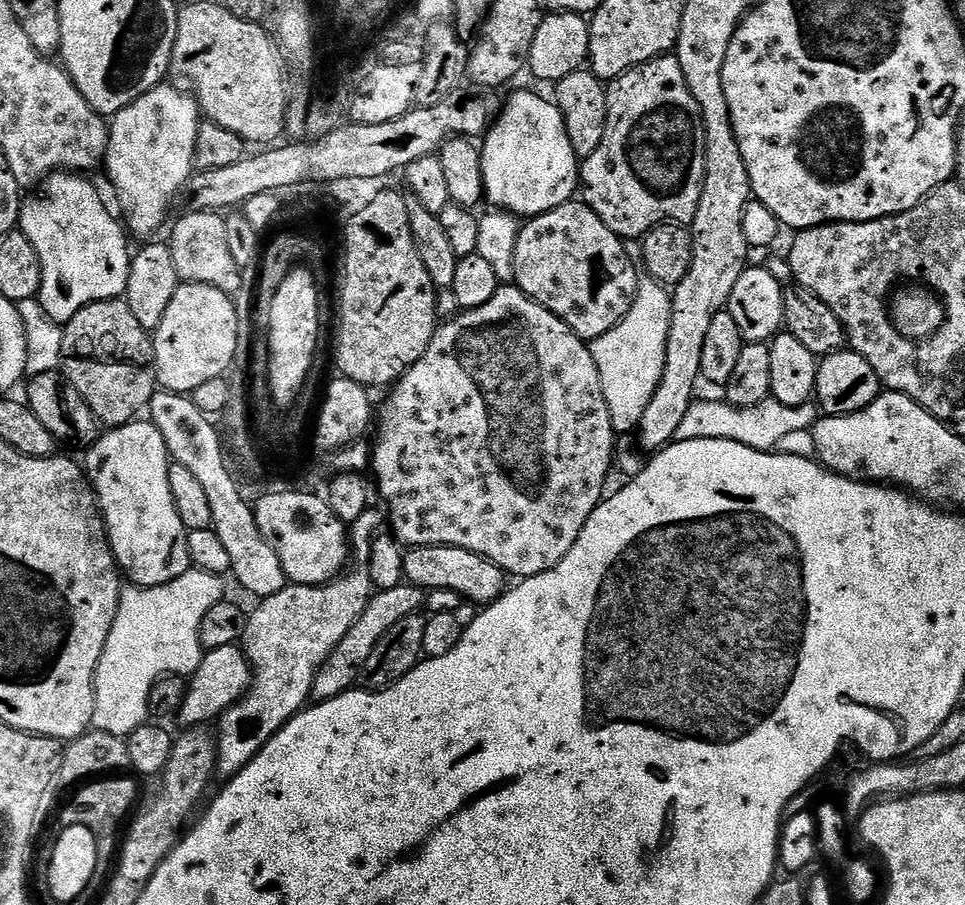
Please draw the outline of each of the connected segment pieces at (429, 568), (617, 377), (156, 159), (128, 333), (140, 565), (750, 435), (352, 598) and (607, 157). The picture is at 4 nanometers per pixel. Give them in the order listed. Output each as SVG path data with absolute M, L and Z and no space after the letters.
M422 546L408 548L404 553L404 580L409 585L423 588L428 592L434 590L454 590L465 601L473 600L476 606L487 606L506 591L506 573L494 562L470 550L454 546Z
M651 278L641 279L636 286L634 302L622 318L622 322L618 322L618 326L614 326L597 340L591 341L592 357L598 366L598 374L602 378L602 390L606 394L606 406L610 410L612 431L617 434L635 433L639 429L642 414L646 414L646 406L650 406L650 398L654 398L654 390L658 390L660 379L664 377L671 313L672 297L669 289Z
M168 82L161 83L111 117L108 153L104 156L103 167L108 168L108 180L116 187L116 200L124 211L123 223L133 237L155 237L152 235L163 226L168 216L168 207L174 204L181 186L194 175L196 139L202 123L202 113L195 95L185 92L171 88Z
M112 298L82 307L63 326L62 354L64 359L87 356L89 359L112 359L116 363L151 367L155 363L153 339L138 324L127 299Z
M137 418L122 427L105 431L87 452L86 460L82 464L96 494L97 504L108 531L108 541L123 577L135 587L153 588L188 571L191 567L188 531L178 517L177 506L174 504L169 480L172 462L165 439L158 428L147 419Z
M769 398L758 402L758 406L753 408L735 408L733 404L720 400L697 399L693 402L690 410L686 410L686 418L682 418L679 439L718 438L738 442L742 446L750 446L759 452L770 452L779 449L779 444L787 436L792 436L795 432L807 433L818 419L817 405L812 402L791 408Z
M369 510L350 525L352 552L356 555L360 568L354 569L353 572L345 571L328 584L289 583L278 594L263 597L257 603L260 605L250 612L244 626L242 647L244 657L248 659L248 664L252 667L252 685L237 704L230 706L220 715L218 721L220 729L215 729L214 732L216 772L219 775L224 775L224 778L238 775L264 749L265 744L309 703L316 672L330 658L331 652L346 636L346 632L350 630L354 622L358 621L359 615L366 610L369 597L373 595L372 579L364 565L367 565L372 543L376 541L377 536L381 535L383 528L380 527L383 524L385 527L386 524L385 517L381 513L380 516L375 510Z
M675 54L659 56L623 72L607 85L608 117L602 146L581 163L579 191L588 207L610 226L615 236L639 241L652 228L671 222L691 225L704 185L704 145L700 111L686 86Z

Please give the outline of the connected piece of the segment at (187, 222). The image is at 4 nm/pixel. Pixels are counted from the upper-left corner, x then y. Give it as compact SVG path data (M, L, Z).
M184 212L172 228L170 247L174 270L181 281L189 284L214 286L222 292L236 294L240 288L240 269L230 258L230 245L226 242L226 219L219 212Z

